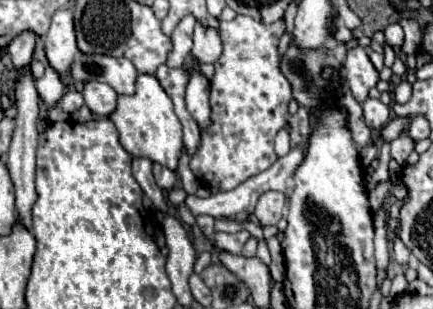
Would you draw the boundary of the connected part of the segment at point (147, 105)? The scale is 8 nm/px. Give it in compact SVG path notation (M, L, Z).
M139 73L135 81L135 93L133 95L119 95L117 99L117 111L111 115L119 135L121 145L133 155L133 157L145 157L159 165L169 167L171 171L177 169L177 161L181 157L183 139L181 139L181 127L179 119L173 113L171 99L167 99L167 93L163 91L161 83L155 79L155 75Z

